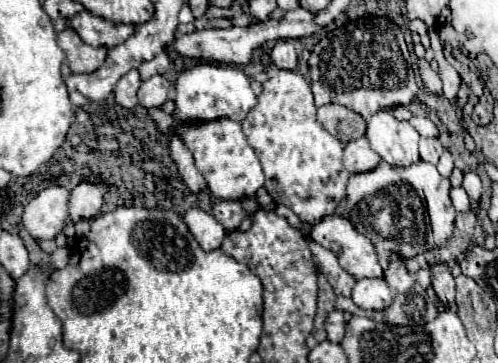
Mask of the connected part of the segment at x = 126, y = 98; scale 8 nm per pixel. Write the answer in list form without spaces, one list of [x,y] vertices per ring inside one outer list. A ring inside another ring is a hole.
[[[132,69],[128,71],[118,83],[116,83],[116,89],[114,89],[114,97],[116,97],[116,103],[124,109],[134,109],[138,105],[138,87],[140,87],[140,77],[138,77],[138,71]]]

